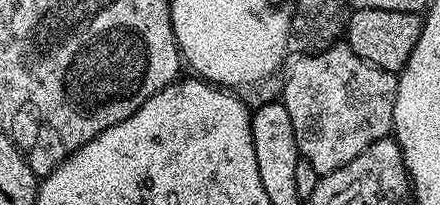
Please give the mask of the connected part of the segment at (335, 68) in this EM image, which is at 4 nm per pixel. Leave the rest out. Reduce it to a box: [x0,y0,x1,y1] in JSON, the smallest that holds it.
[280,43,398,175]

